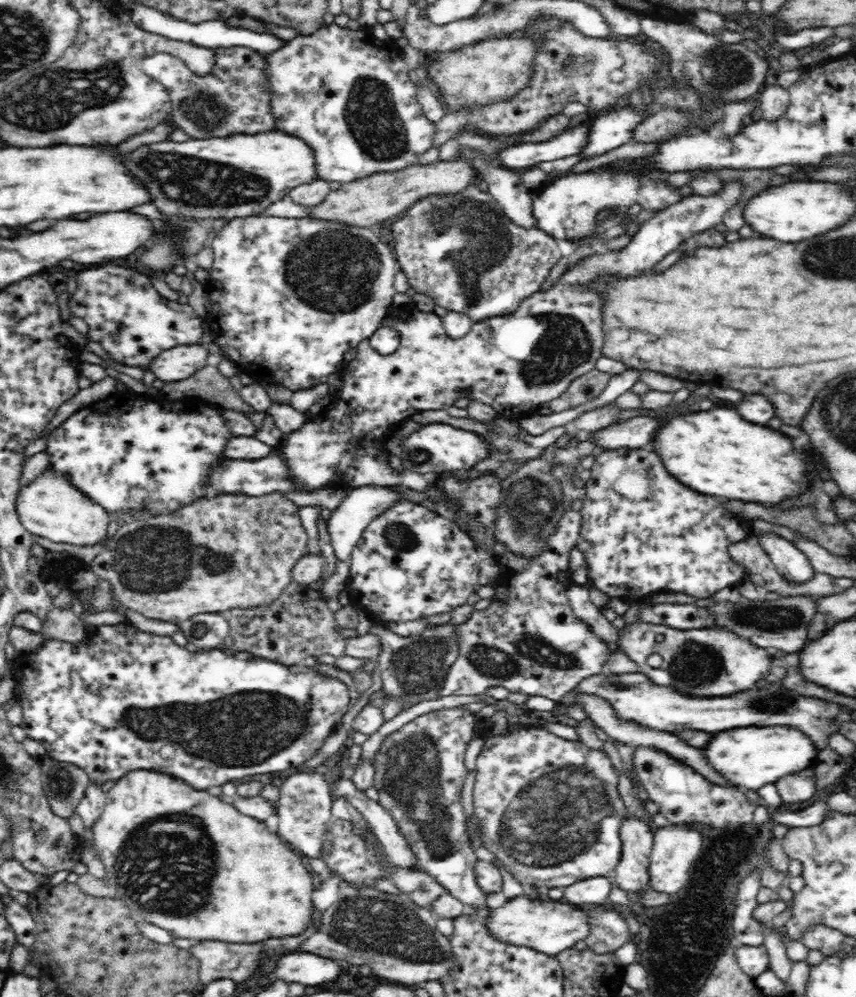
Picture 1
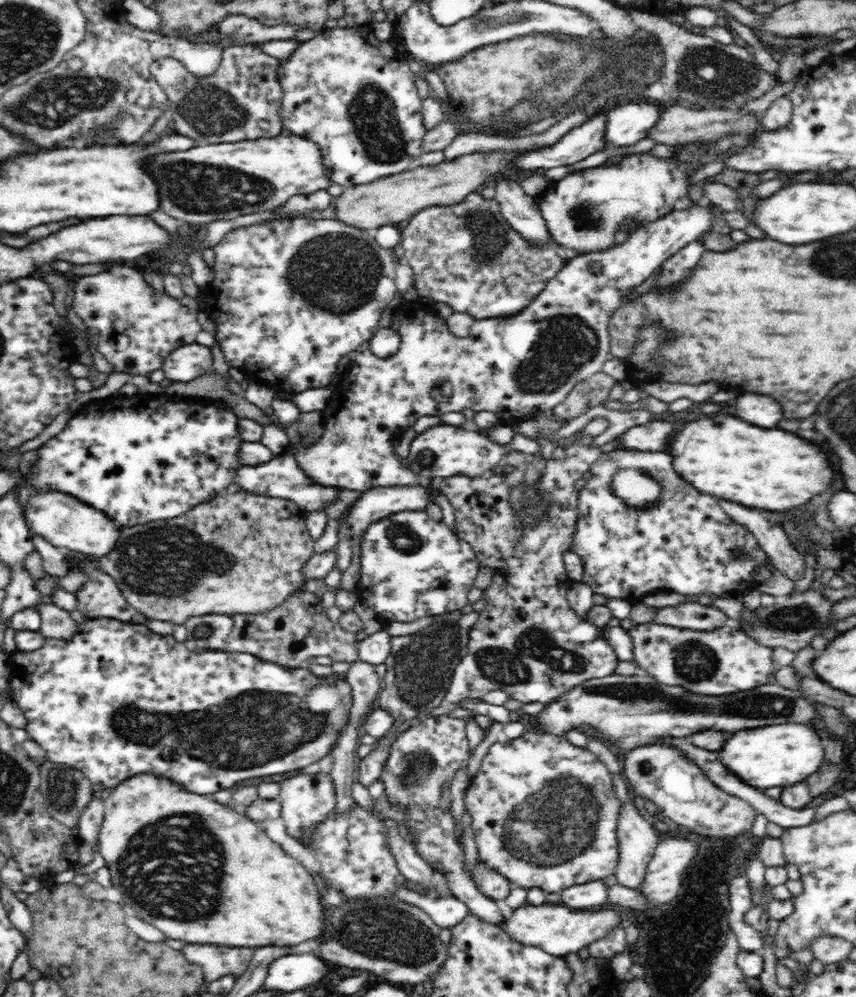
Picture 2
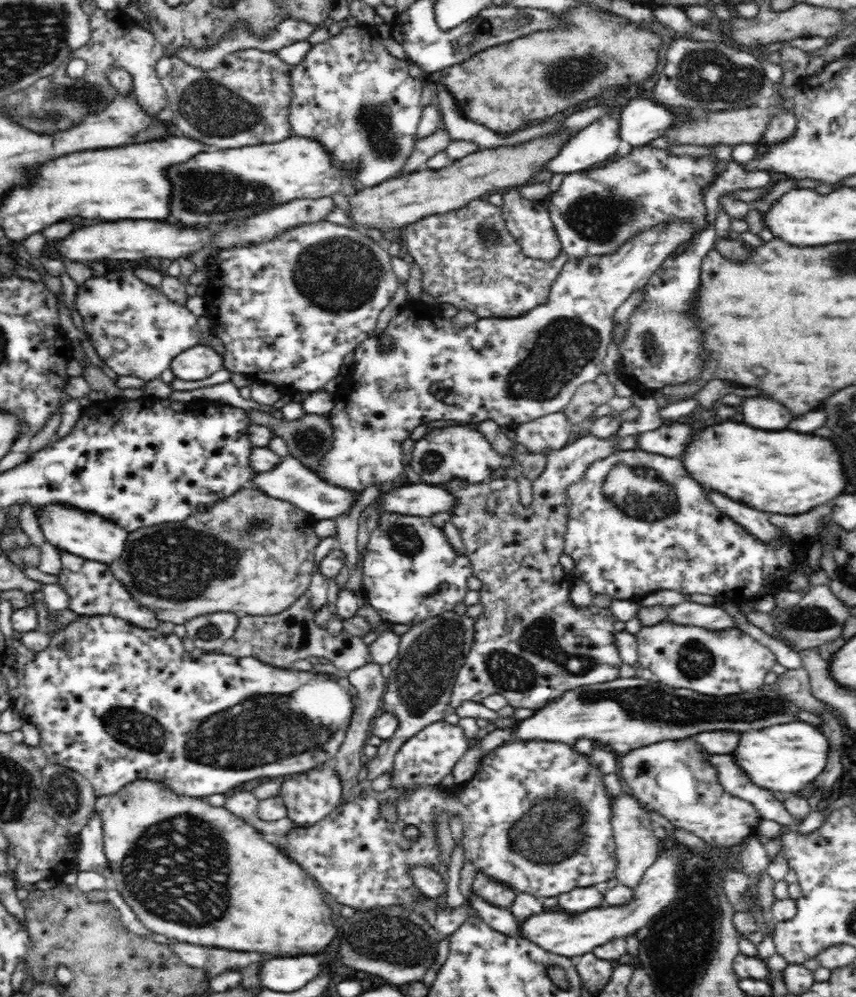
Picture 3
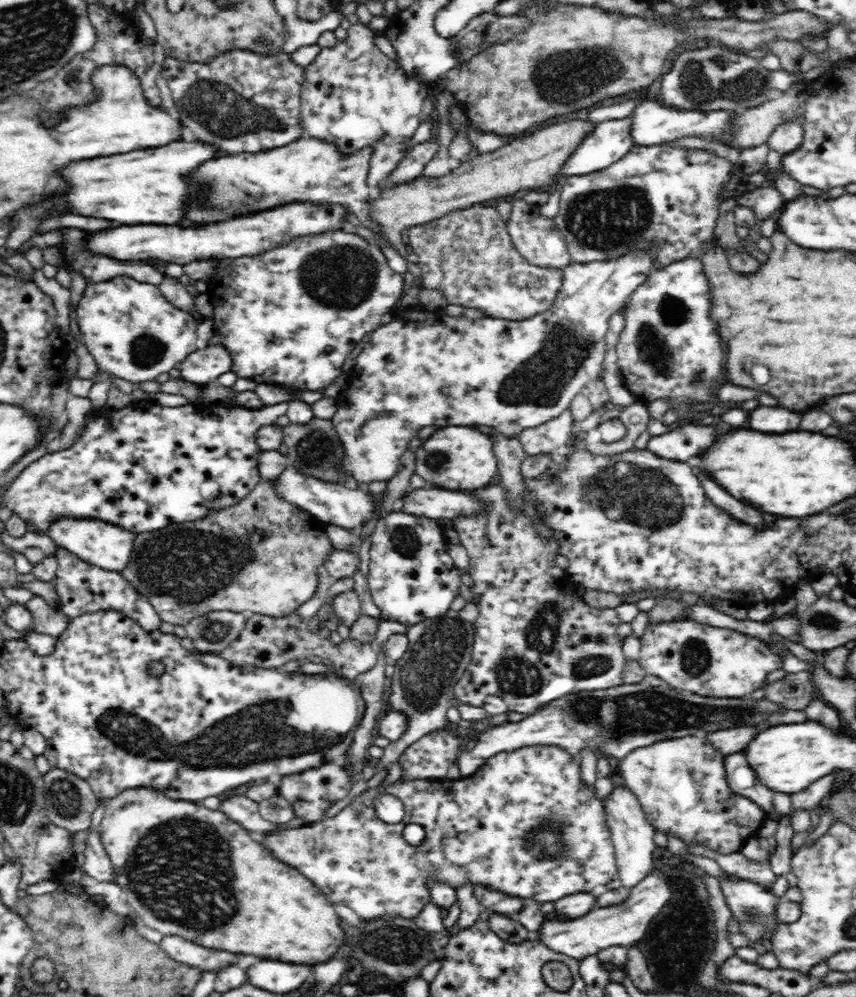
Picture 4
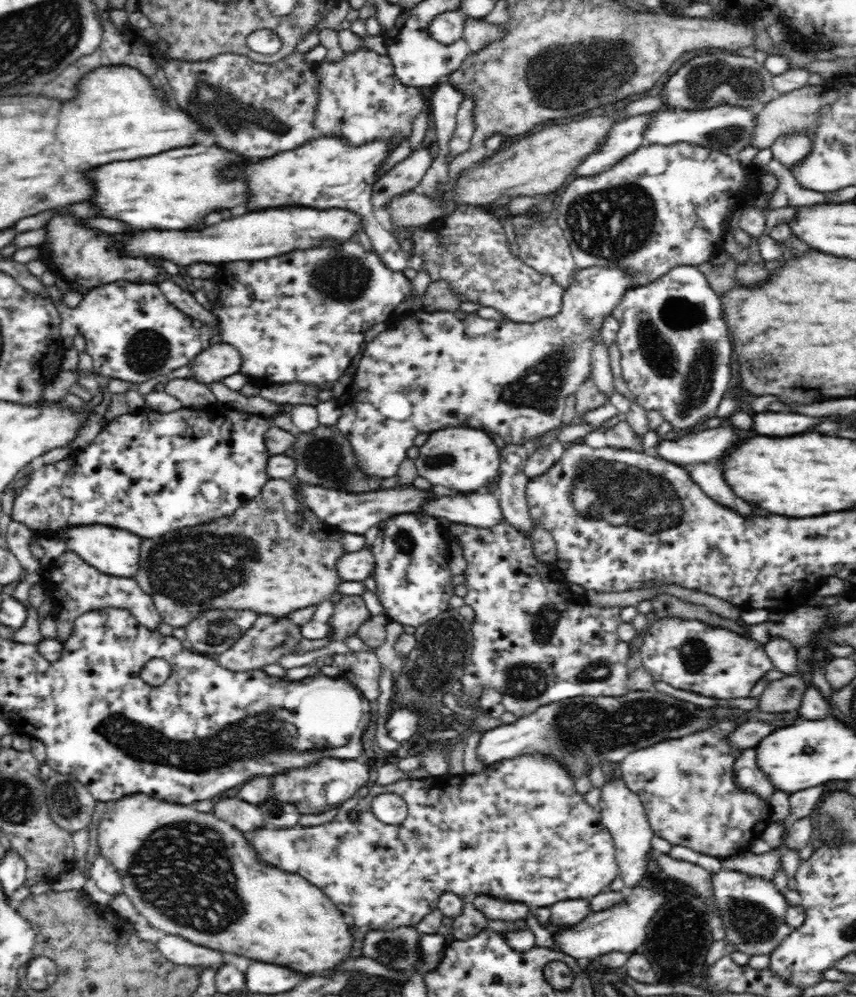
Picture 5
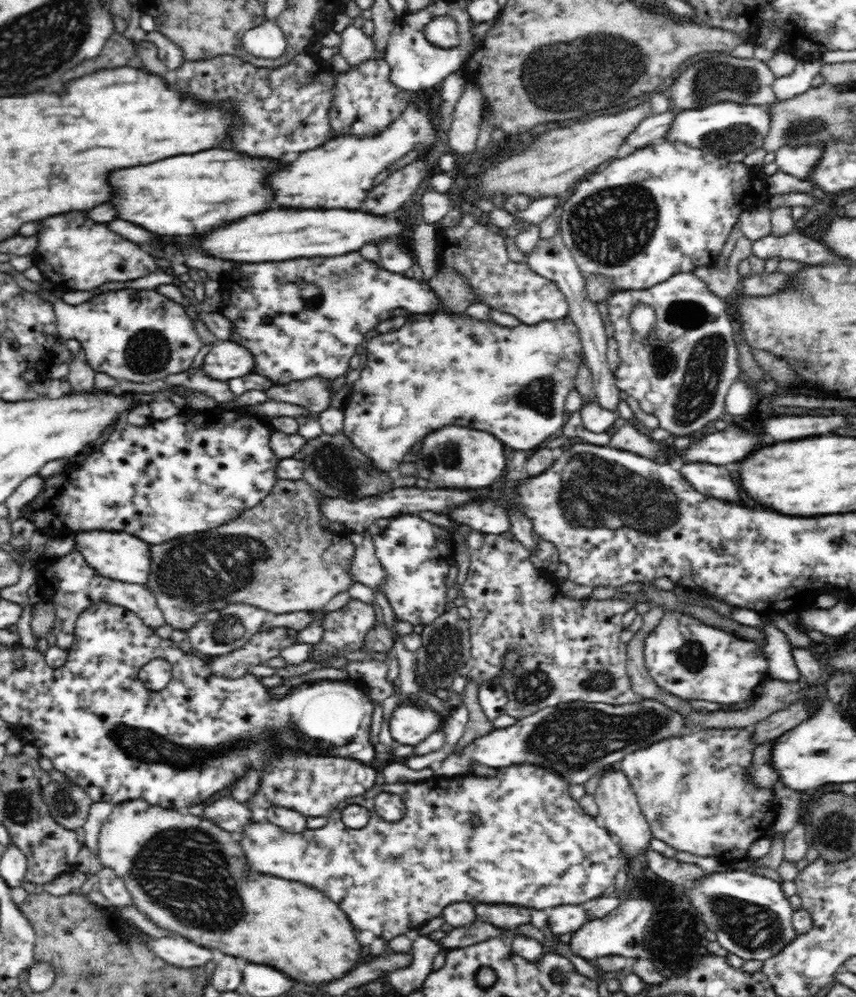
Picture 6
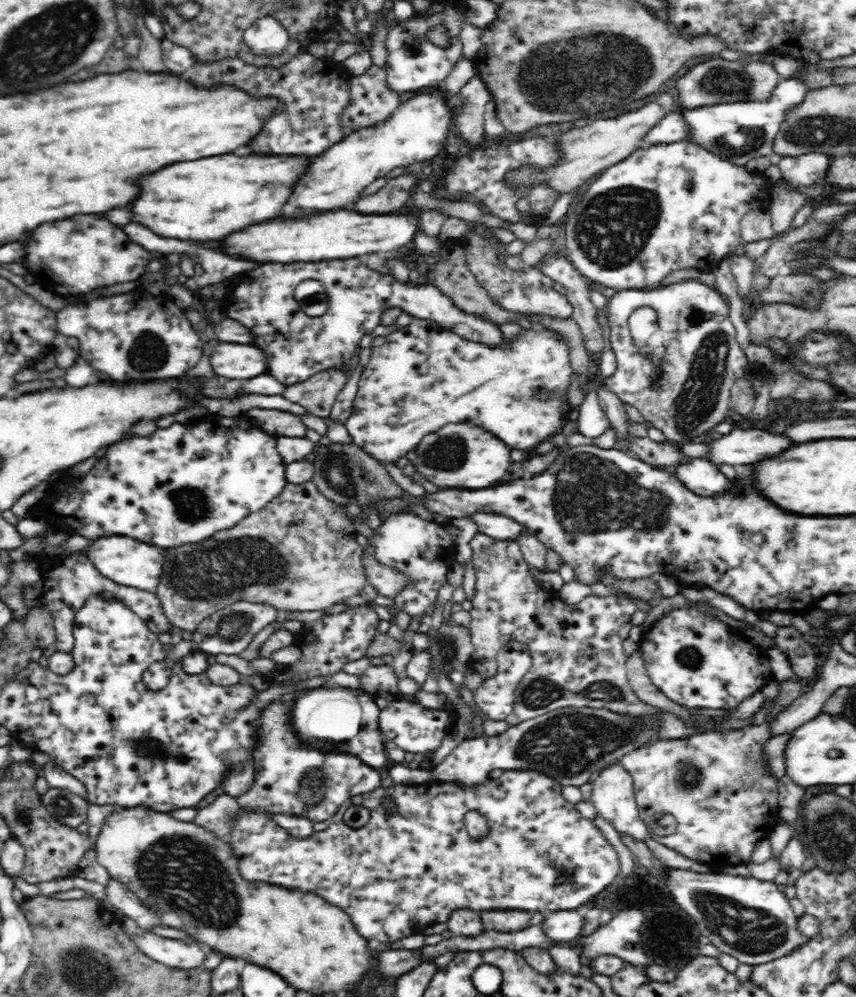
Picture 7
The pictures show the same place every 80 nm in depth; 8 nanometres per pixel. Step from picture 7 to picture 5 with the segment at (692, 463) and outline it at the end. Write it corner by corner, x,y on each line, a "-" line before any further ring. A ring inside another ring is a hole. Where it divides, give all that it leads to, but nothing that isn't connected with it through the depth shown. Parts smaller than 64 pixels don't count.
697,464
686,467
688,475
710,499
718,504
734,508
744,517
752,517
752,508
744,499
740,499
724,480
720,480
720,472
716,472
716,464

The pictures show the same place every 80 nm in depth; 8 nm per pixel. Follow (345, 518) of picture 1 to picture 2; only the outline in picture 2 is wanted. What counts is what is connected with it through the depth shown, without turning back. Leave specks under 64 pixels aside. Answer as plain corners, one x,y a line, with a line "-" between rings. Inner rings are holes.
421,481
420,484
404,486
404,487
386,487
386,488
372,488
364,492
362,500
348,512
348,520
344,524
340,524
338,530
339,541
335,547
338,553
338,566
340,572
346,571
351,564
352,559
352,546
356,542
356,538
363,534
367,528
374,522
382,518
391,516
393,513
401,512
402,510
419,510
419,512
427,512
430,504
437,504
431,499
428,484

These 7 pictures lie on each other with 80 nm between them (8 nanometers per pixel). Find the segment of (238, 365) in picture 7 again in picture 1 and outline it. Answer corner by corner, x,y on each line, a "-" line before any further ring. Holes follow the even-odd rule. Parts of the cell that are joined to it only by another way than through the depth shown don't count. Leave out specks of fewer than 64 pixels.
201,344
180,345
164,349
154,360
149,370
164,382
176,382
190,378
208,362
208,350

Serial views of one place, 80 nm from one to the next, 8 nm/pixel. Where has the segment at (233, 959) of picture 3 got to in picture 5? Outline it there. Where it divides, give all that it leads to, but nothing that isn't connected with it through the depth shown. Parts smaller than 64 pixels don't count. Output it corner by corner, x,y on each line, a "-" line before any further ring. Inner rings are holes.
167,934
156,942
156,948
173,964
186,967
218,968
224,964
220,951
194,944
184,937

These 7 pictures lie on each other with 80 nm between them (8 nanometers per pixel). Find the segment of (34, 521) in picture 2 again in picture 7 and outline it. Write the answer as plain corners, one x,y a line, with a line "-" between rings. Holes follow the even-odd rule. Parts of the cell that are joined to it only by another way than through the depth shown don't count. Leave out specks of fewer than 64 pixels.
110,536
94,539
90,548
83,551
83,554
92,561
102,576
121,585
155,593
160,582
160,576
163,576
164,566
168,564
166,558
160,556
160,552
162,549
144,544
130,536

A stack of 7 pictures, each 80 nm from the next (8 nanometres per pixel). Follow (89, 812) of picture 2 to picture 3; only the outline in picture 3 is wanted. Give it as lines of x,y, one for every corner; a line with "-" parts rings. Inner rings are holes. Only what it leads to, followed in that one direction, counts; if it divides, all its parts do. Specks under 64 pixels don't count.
93,813
78,837
80,837
76,862
78,872
102,874
103,870
108,868
109,862
105,856
101,817

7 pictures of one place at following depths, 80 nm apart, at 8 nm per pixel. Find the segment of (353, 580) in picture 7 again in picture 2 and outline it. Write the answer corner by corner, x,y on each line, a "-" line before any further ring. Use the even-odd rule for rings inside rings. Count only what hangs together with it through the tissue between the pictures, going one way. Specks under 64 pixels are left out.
236,488
198,504
180,518
121,529
116,548
108,556
101,557
97,566
116,580
130,606
151,620
185,625
192,616
212,612
264,614
280,606
306,582
302,569
316,554
316,540
310,536
306,520
308,512
290,500
259,496

